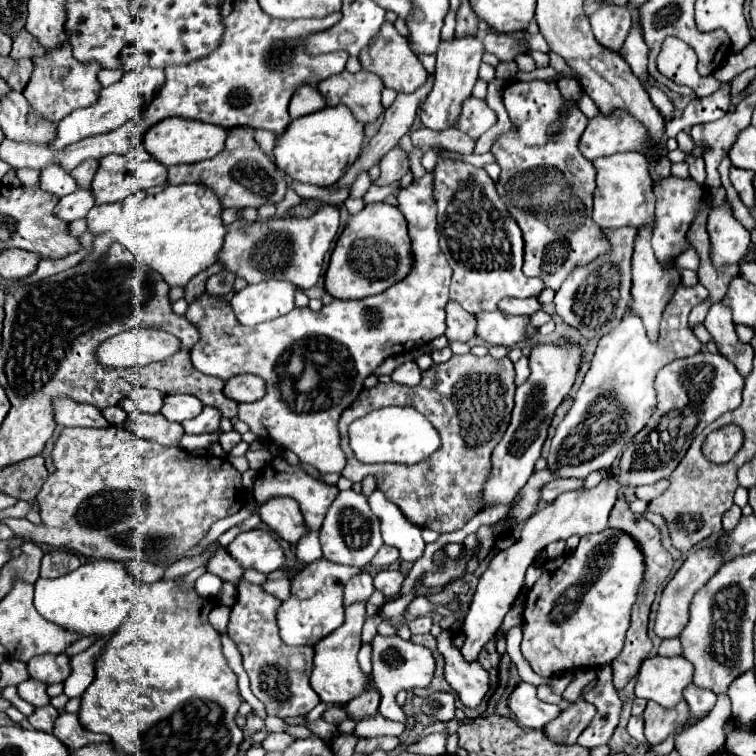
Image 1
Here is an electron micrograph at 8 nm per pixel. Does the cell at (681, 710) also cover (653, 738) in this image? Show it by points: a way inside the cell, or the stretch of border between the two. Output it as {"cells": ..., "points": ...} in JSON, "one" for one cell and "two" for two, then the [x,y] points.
{"cells":"one","points":[[670,726]]}

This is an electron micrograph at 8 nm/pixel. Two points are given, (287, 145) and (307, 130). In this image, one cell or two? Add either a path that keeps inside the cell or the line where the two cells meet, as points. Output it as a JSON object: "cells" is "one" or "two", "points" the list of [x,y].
{"cells":"one","points":[[296,137]]}

